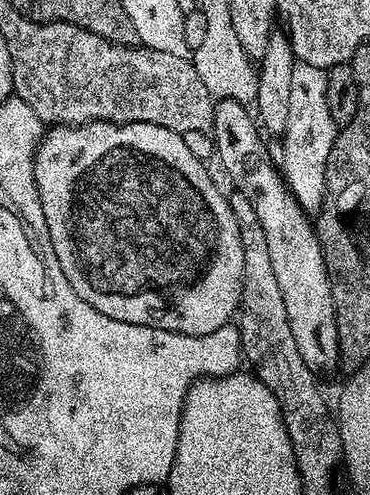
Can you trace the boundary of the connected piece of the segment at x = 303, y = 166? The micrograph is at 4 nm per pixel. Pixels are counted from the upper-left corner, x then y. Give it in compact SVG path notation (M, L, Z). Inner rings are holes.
M288 95L288 123L286 132L281 134L282 161L280 172L290 193L308 215L316 215L326 201L324 171L328 163L328 151L336 139L339 126L334 124L332 115L326 117L328 103L322 105L322 97L291 97Z

